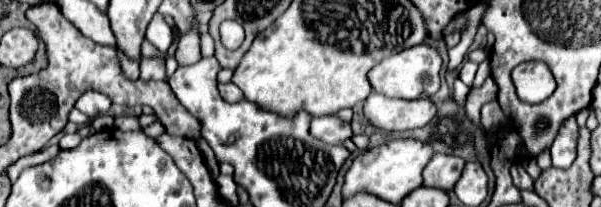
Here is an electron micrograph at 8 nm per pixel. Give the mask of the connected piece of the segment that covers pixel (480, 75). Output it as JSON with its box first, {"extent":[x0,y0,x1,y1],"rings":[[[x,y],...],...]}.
{"extent":[472,52,491,88],"rings":[[[487,52],[487,58],[479,64],[479,70],[477,70],[477,76],[475,76],[475,82],[473,82],[472,87],[478,88],[482,86],[485,78],[489,76],[489,72],[491,72],[491,56]]]}

